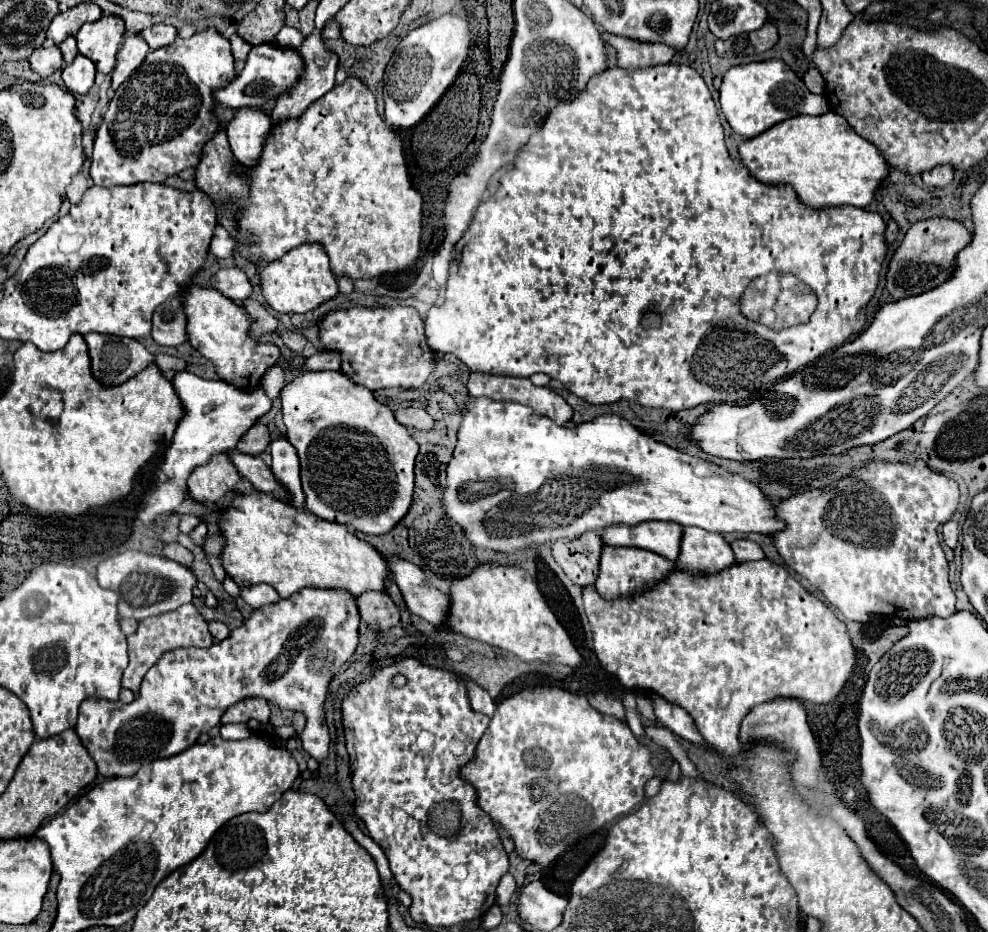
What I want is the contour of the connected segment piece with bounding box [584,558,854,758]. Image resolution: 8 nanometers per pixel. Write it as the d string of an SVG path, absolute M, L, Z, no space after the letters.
M768 558L758 560L758 562L734 564L726 570L722 570L718 574L710 574L710 576L692 576L688 572L674 570L662 582L658 582L652 590L648 590L644 594L636 594L636 596L626 598L626 600L616 600L616 602L602 600L594 586L586 586L584 588L584 608L586 608L586 614L588 614L592 632L594 632L594 652L598 656L600 664L610 674L614 674L622 686L652 690L652 692L660 694L662 698L666 698L668 702L684 708L694 718L696 728L702 734L708 748L712 752L718 752L724 758L732 758L740 752L738 728L740 728L742 718L750 712L752 706L762 704L762 702L772 700L772 698L778 698L778 696L800 698L800 700L808 700L814 704L826 704L842 690L842 686L848 680L852 666L854 666L854 646L852 646L850 636L846 632L846 624L842 620L838 620L836 614L832 614L832 610L828 606L824 606L816 596L812 596L800 582L796 582L782 566L776 566Z

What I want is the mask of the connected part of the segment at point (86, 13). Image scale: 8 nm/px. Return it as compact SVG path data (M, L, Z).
M78 4L66 12L60 12L48 26L46 36L54 42L60 44L68 36L76 36L76 32L82 28L86 22L96 22L102 16L102 10L96 4Z

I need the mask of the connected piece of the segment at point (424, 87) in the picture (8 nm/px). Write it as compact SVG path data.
M444 14L438 20L432 20L430 24L422 24L420 28L412 30L398 44L392 60L386 66L384 76L386 124L394 128L414 126L453 83L462 62L468 56L468 46L470 46L468 22L454 14Z

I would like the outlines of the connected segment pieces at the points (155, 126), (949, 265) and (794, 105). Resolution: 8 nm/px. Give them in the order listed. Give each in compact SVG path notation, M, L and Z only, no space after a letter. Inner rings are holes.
M214 28L194 34L192 38L176 38L170 46L150 50L140 68L116 90L110 108L104 114L94 140L90 178L96 186L120 186L136 182L164 182L200 162L204 144L218 132L218 116L214 114L214 92L236 78L230 42Z
M928 218L912 224L906 232L900 248L890 260L886 288L888 292L900 300L908 296L916 296L934 288L952 276L954 256L970 242L970 232L956 220L950 218Z
M780 58L732 66L720 86L720 108L732 130L744 138L754 138L770 126L792 116L820 116L830 110L826 96L812 94L796 72Z

